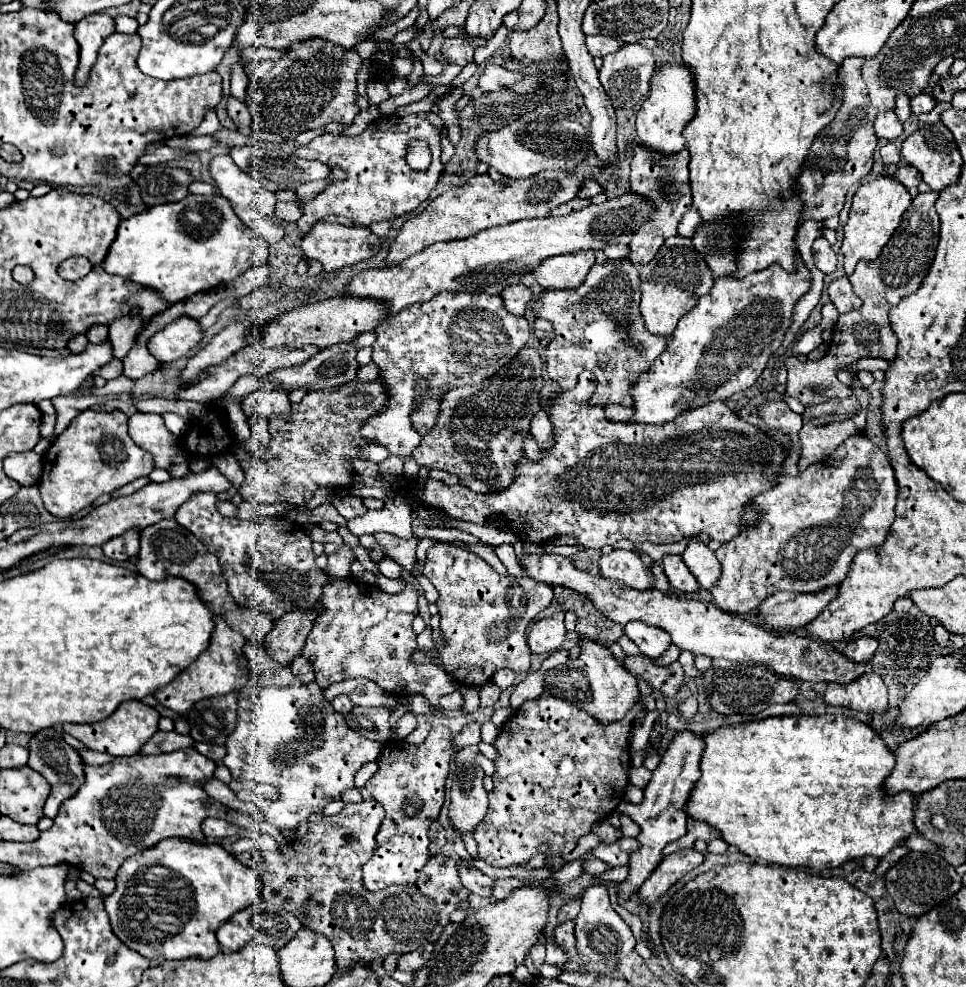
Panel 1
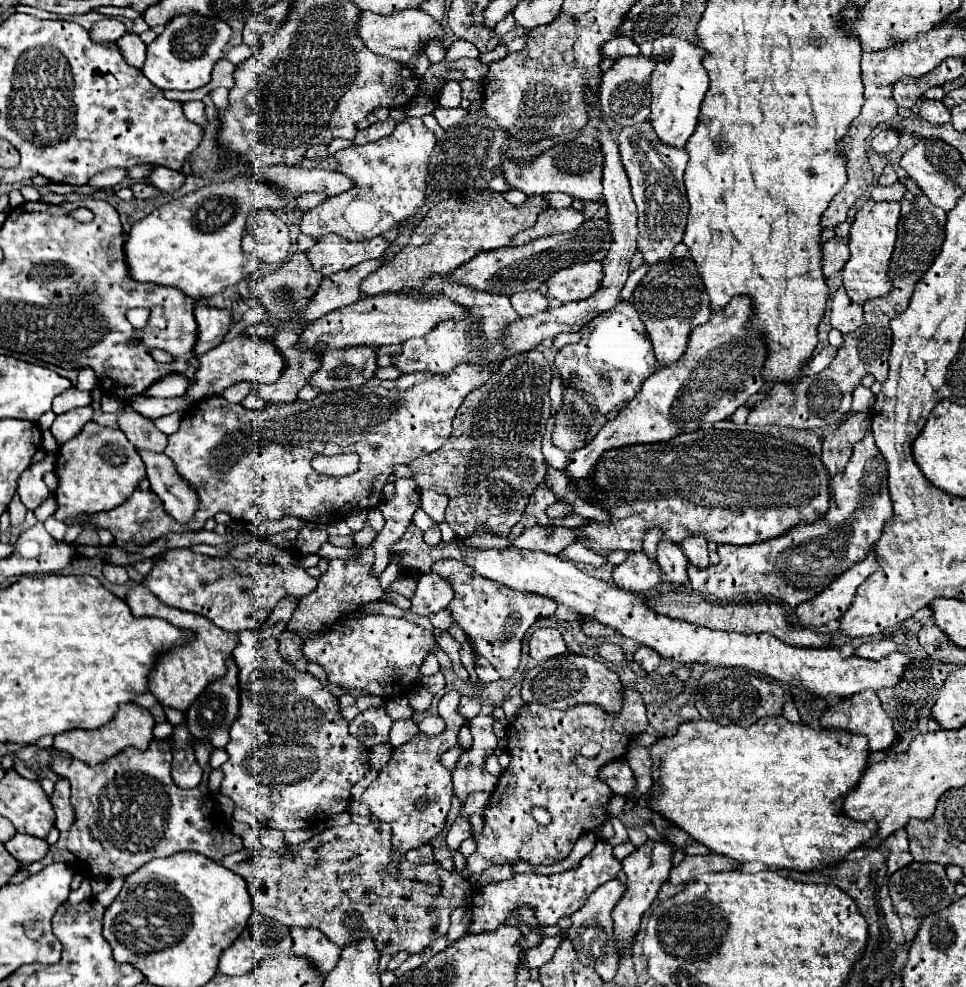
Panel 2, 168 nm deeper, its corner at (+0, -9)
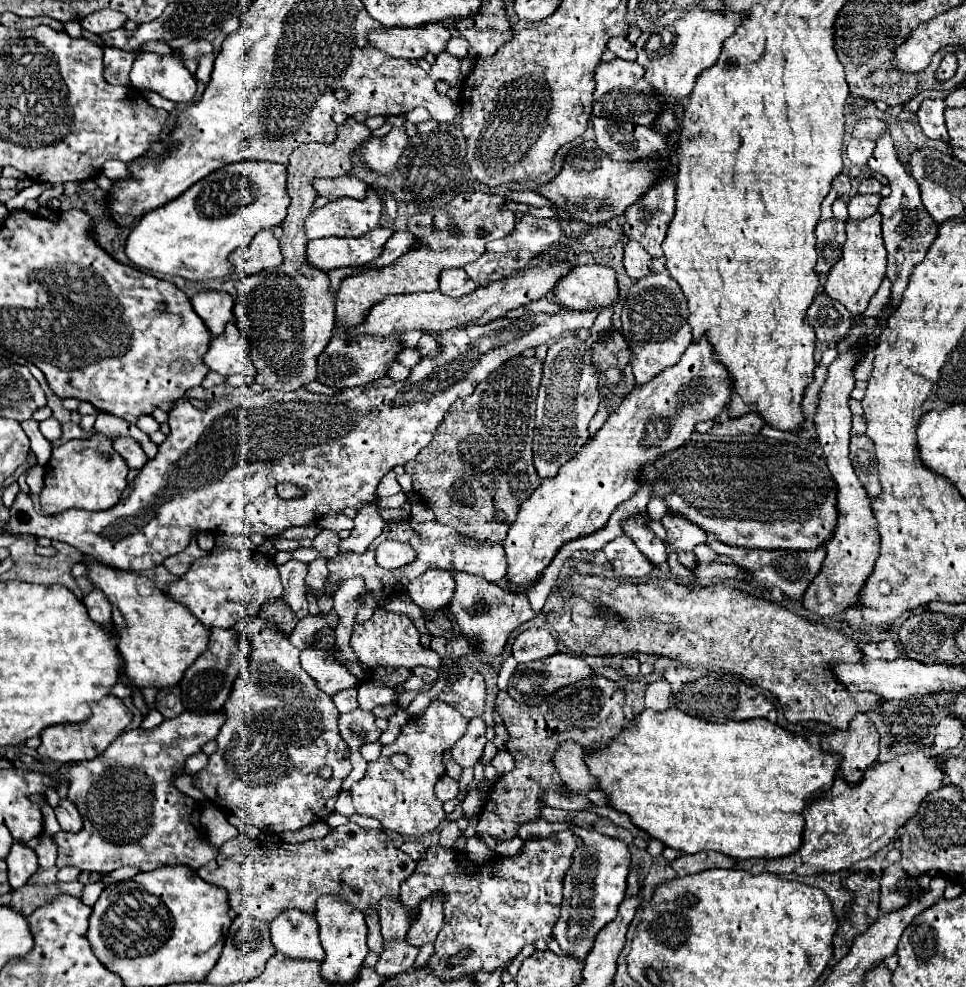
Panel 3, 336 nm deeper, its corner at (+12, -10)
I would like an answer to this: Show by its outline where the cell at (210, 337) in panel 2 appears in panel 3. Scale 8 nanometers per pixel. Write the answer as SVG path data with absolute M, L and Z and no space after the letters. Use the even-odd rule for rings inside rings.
M203 291L191 299L195 313L207 325L211 337L221 335L225 325L233 319L233 297L223 291Z

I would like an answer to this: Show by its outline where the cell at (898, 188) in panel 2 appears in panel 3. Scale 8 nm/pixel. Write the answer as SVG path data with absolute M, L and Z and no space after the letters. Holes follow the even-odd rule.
M873 193L873 195L855 195L849 199L847 207L849 207L849 217L851 219L865 219L865 217L871 217L879 203L881 203L881 195L879 193Z

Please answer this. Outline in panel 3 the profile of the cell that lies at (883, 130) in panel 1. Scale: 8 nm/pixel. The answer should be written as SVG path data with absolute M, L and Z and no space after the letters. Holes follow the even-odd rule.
M851 139L847 145L847 157L853 165L865 165L867 159L873 155L873 141L871 139Z

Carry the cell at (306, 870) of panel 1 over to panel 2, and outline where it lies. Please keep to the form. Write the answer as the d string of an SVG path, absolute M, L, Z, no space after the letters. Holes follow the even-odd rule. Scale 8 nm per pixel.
M371 820L367 826L351 822L349 826L327 828L321 834L315 834L311 840L301 842L299 846L285 844L283 848L267 850L249 850L243 848L221 860L221 864L245 878L249 892L253 896L253 908L267 918L279 920L285 926L303 926L317 928L327 934L331 942L345 948L357 938L371 936L377 942L381 954L397 954L405 950L409 954L423 952L435 938L445 936L449 928L449 914L469 902L471 884L459 878L455 870L443 870L437 864L413 864L405 858L399 860L397 874L387 872L389 862L393 860L391 828L381 820Z

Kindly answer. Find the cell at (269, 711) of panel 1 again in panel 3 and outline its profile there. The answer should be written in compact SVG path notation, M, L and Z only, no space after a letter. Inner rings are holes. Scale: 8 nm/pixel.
M247 619L241 627L235 627L235 629L241 629L241 633L245 635L245 639L249 641L251 645L251 655L249 655L249 671L245 675L239 675L237 681L235 681L235 689L231 691L229 699L225 701L225 723L221 725L219 729L219 735L217 735L217 751L209 757L209 765L205 769L201 769L197 773L199 781L197 781L197 787L223 811L227 813L235 813L237 817L241 817L245 823L251 823L255 827L259 827L261 831L271 831L271 833L281 833L281 831L287 831L287 829L299 829L299 827L305 827L313 821L323 821L329 813L333 813L335 809L335 801L339 797L339 791L341 791L341 783L343 779L351 773L351 761L349 761L349 749L347 749L347 743L343 741L343 737L339 735L339 729L337 729L337 719L339 719L339 711L335 709L333 701L329 695L325 695L317 685L315 681L303 671L301 663L299 663L299 649L293 647L289 643L289 639L285 639L277 627L265 619ZM321 767L331 767L333 771L333 777L331 779L323 779L319 777L319 769Z

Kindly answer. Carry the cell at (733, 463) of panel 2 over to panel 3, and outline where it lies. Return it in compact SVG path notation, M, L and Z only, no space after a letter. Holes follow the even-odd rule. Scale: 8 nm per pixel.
M687 441L655 463L641 469L639 483L653 487L651 497L661 497L667 511L691 519L717 541L745 549L817 549L835 529L835 483L823 457L797 445L777 445L763 441L727 443L727 441Z

